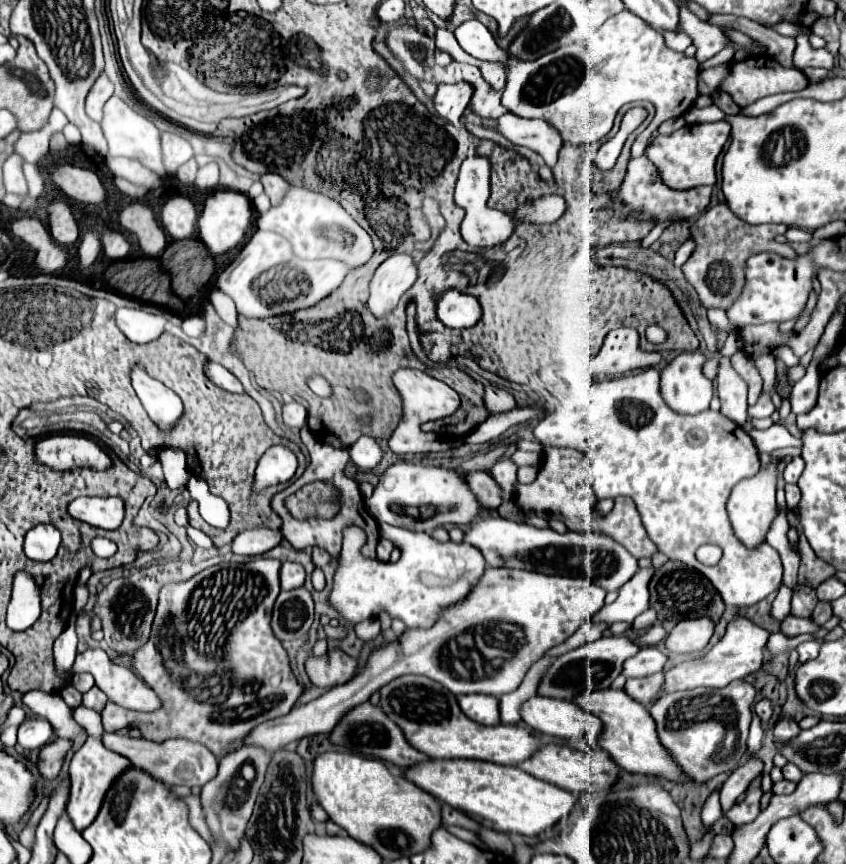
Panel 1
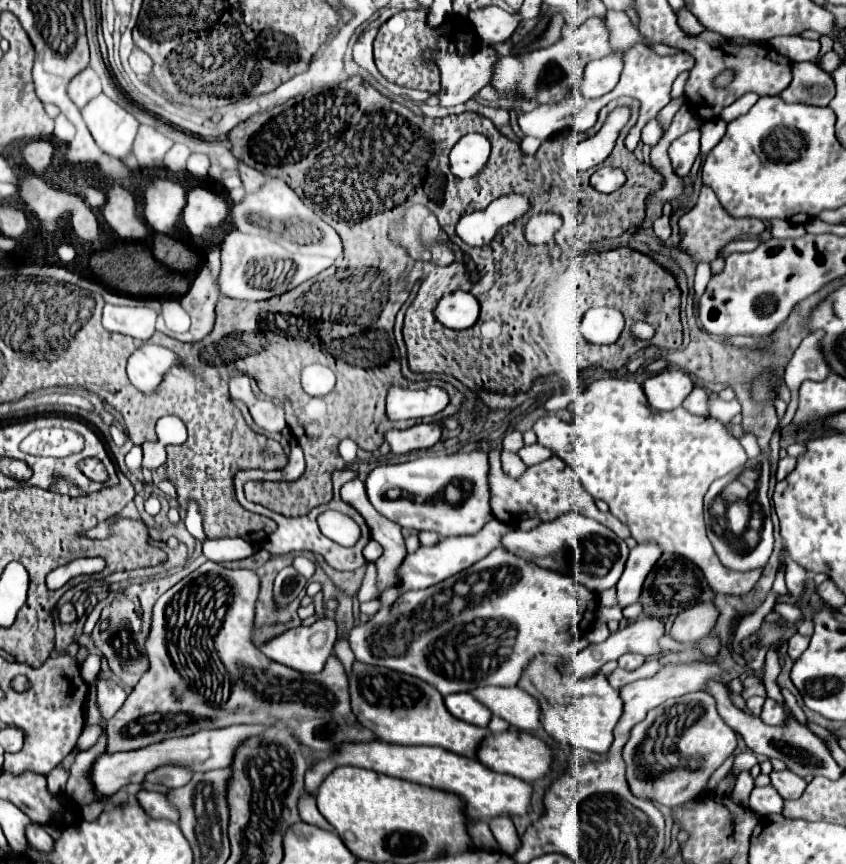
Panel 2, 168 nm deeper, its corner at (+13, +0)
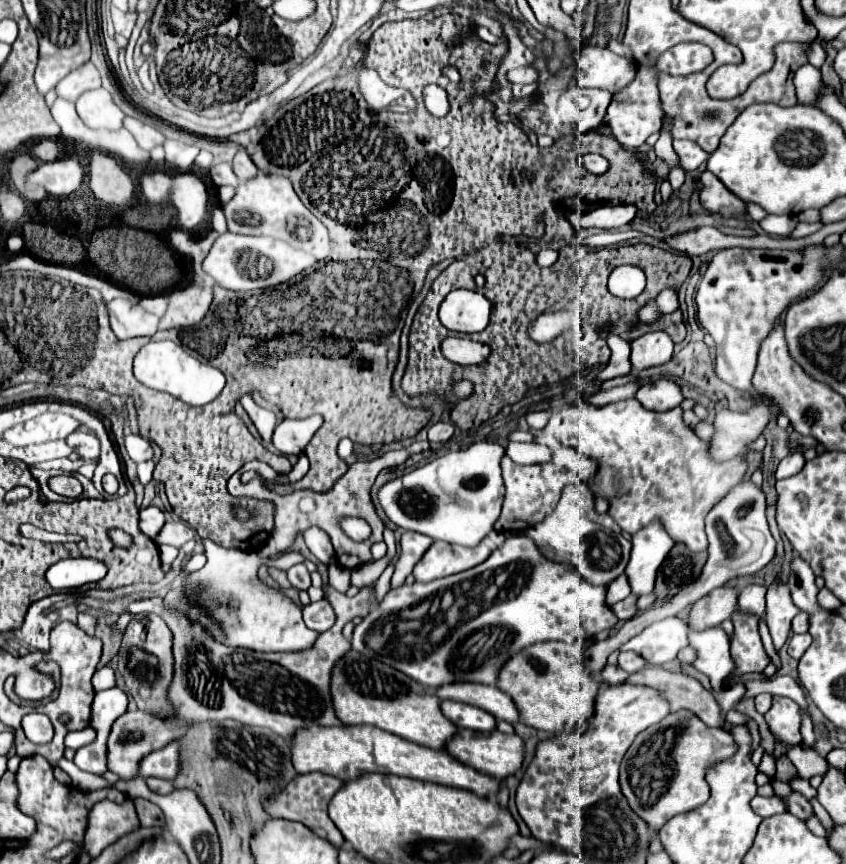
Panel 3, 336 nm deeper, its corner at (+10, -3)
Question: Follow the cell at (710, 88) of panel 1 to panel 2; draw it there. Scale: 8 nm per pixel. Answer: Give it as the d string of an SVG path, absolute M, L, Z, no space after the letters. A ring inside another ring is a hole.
M682 94L682 96L678 96L678 98L674 98L660 114L658 114L658 120L664 124L664 130L670 126L670 122L672 122L672 118L674 118L674 114L682 108L686 104L686 96Z

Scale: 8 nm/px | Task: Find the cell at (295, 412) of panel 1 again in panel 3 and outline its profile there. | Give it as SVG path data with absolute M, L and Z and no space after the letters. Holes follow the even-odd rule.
M243 395L243 397L241 397L241 405L243 405L243 409L247 411L247 415L251 417L253 425L257 427L261 439L263 439L265 443L269 443L269 441L271 441L271 435L273 435L273 429L275 429L275 425L277 425L275 415L273 415L271 411L267 411L267 409L259 407L249 395Z

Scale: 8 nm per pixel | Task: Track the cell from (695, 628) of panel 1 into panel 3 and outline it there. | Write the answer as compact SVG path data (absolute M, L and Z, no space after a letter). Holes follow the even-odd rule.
M727 585L717 587L709 595L701 597L689 613L691 629L703 631L709 627L717 627L721 621L729 619L731 613L737 609L737 597L739 589Z

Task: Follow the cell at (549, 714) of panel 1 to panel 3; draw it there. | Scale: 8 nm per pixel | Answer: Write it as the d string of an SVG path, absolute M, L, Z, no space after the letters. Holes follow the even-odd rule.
M447 683L433 691L435 697L461 701L467 705L475 705L479 709L485 709L495 719L503 719L509 723L519 721L519 711L511 697L507 697L503 691L499 691L493 685L479 685L479 683Z

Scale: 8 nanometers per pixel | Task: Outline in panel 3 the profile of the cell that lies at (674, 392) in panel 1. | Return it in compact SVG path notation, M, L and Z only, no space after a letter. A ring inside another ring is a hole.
M657 379L657 381L649 381L645 383L635 399L649 411L669 411L677 405L681 405L683 395L681 395L681 387L669 379Z

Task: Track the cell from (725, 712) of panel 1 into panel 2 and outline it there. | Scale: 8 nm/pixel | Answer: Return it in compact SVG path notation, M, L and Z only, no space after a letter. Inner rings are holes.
M688 692L680 698L672 698L664 702L662 706L656 706L648 712L648 716L638 722L630 738L622 750L622 758L626 762L626 778L630 784L630 790L636 796L650 798L662 806L674 808L680 806L694 796L698 796L710 774L728 758L732 756L736 748L736 732L720 718L716 710L716 700L706 692ZM650 748L658 750L658 756L676 758L676 766L664 768L658 774L652 774L648 768L638 766L638 756L646 754Z

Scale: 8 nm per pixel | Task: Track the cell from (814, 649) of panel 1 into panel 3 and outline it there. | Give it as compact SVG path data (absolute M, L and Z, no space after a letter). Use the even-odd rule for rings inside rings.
M809 633L793 635L791 641L789 641L789 655L791 655L793 659L799 659L799 657L807 651L809 645L811 645L811 635L809 635Z

